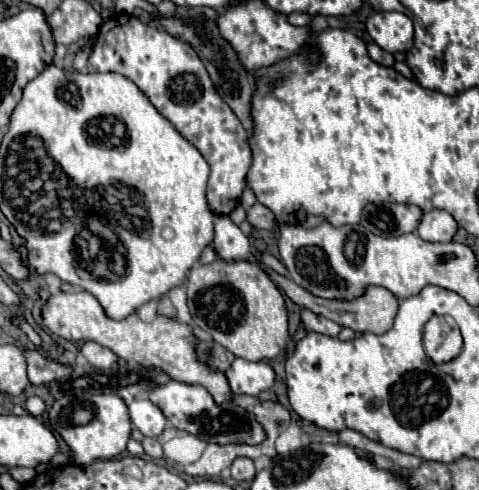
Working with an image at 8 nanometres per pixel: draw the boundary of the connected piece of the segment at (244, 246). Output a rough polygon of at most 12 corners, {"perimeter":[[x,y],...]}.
{"perimeter":[[228,215],[214,219],[214,247],[224,261],[250,259],[250,239]]}

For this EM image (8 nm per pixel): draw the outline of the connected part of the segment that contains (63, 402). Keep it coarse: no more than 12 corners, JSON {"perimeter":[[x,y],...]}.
{"perimeter":[[116,395],[62,397],[50,425],[76,465],[126,453],[132,423]]}

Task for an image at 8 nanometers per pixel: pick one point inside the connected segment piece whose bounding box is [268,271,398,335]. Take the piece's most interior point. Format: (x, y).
(375, 311)

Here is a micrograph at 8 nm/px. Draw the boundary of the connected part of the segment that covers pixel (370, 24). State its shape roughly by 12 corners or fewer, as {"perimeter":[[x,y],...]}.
{"perimeter":[[374,13],[368,35],[388,53],[408,51],[414,27],[404,13]]}

